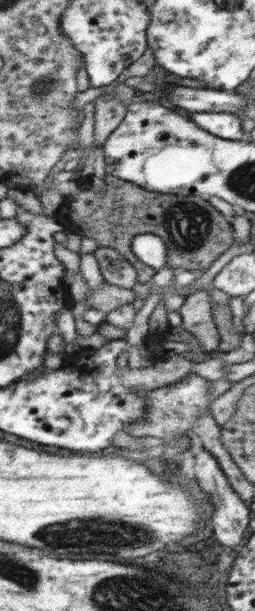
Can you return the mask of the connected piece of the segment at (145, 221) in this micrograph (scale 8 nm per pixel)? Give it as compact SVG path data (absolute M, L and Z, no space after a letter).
M106 174L104 182L107 187L101 190L94 190L90 182L82 184L79 192L64 197L64 202L72 211L76 228L92 228L92 232L86 232L86 237L93 238L102 247L117 250L128 259L136 269L138 287L148 282L157 272L133 253L132 241L139 234L159 236L167 247L166 268L177 271L204 273L234 243L230 220L203 197L158 194L117 178L114 174Z

